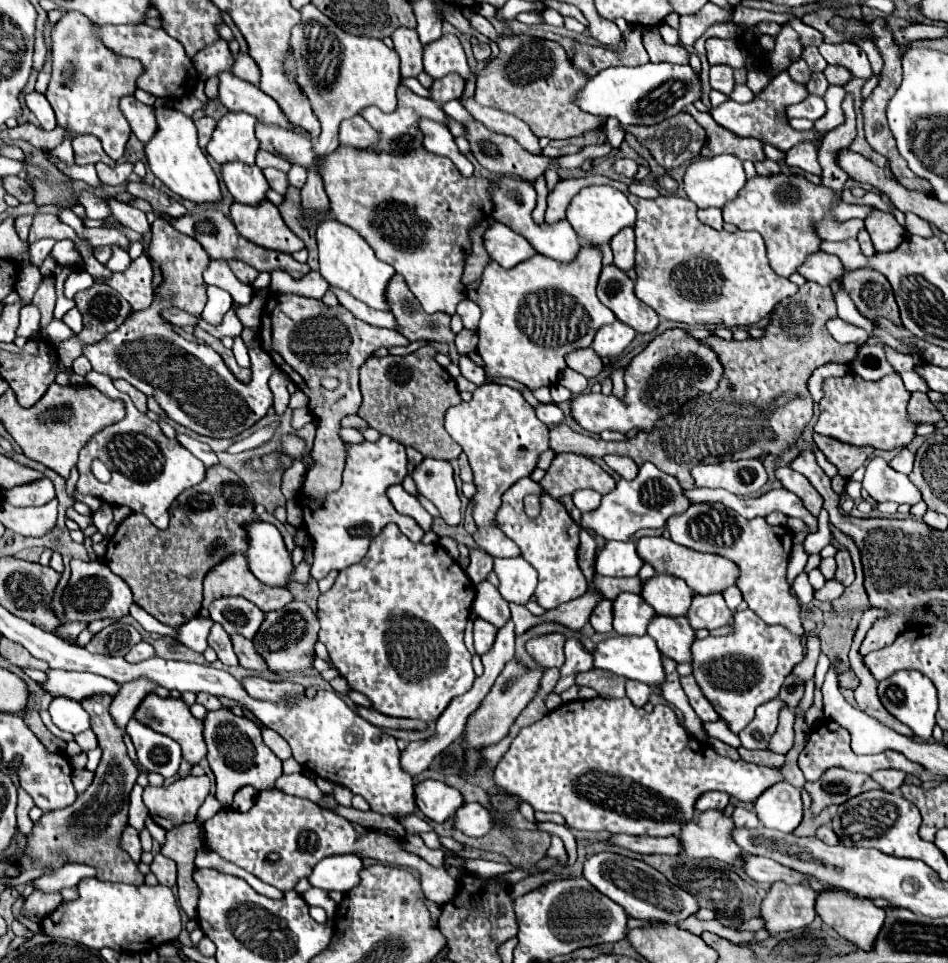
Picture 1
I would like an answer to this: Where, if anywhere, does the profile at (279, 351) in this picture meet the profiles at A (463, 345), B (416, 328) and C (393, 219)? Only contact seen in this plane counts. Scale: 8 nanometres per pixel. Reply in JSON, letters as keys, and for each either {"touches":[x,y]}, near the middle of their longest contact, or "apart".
{"A":"apart","B":{"touches":[404,335]},"C":"apart"}

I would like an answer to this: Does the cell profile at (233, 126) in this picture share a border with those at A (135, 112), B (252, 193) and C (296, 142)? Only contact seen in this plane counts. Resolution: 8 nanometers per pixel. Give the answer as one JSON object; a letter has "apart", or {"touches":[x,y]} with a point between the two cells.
{"A":"apart","B":{"touches":[239,162]},"C":{"touches":[256,135]}}

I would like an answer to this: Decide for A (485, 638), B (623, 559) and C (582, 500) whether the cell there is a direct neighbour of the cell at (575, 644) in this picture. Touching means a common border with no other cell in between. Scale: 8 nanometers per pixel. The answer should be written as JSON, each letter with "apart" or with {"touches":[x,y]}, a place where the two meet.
{"A":"apart","B":"apart","C":"apart"}

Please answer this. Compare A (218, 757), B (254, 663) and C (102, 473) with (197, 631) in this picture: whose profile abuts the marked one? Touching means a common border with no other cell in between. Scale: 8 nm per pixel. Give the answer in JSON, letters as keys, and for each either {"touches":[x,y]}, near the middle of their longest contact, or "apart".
{"A":"apart","B":"apart","C":"apart"}

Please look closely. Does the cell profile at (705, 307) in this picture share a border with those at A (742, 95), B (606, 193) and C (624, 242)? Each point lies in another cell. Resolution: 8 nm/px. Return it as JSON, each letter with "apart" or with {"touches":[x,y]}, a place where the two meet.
{"A":"apart","B":{"touches":[634,209]},"C":{"touches":[635,247]}}

